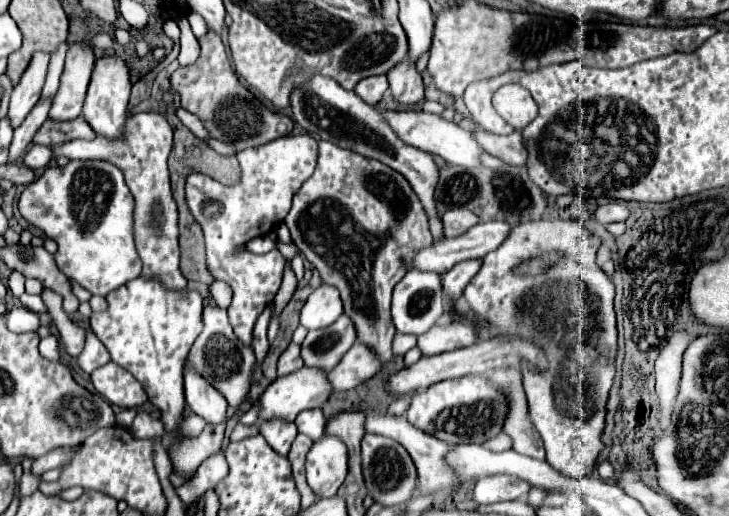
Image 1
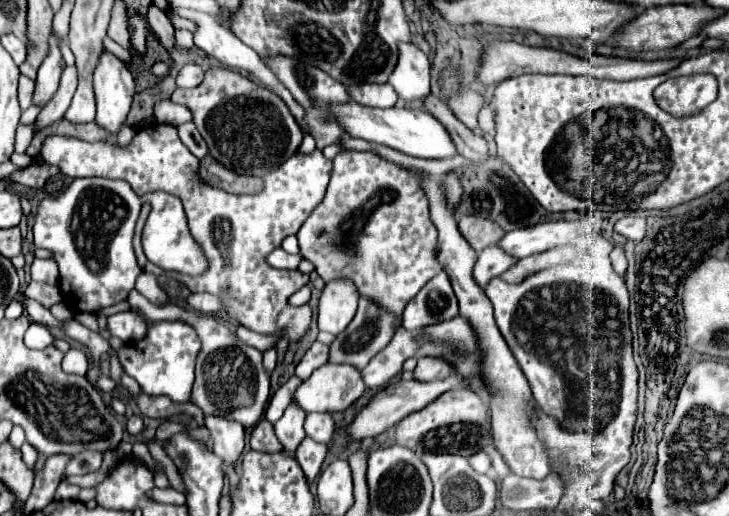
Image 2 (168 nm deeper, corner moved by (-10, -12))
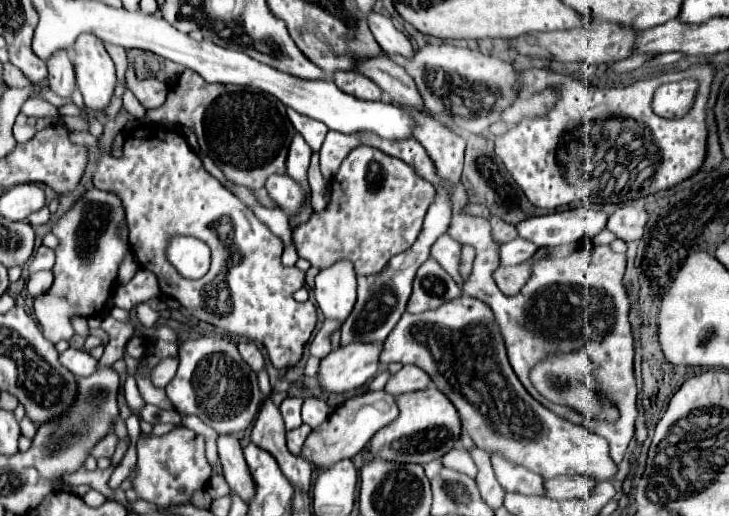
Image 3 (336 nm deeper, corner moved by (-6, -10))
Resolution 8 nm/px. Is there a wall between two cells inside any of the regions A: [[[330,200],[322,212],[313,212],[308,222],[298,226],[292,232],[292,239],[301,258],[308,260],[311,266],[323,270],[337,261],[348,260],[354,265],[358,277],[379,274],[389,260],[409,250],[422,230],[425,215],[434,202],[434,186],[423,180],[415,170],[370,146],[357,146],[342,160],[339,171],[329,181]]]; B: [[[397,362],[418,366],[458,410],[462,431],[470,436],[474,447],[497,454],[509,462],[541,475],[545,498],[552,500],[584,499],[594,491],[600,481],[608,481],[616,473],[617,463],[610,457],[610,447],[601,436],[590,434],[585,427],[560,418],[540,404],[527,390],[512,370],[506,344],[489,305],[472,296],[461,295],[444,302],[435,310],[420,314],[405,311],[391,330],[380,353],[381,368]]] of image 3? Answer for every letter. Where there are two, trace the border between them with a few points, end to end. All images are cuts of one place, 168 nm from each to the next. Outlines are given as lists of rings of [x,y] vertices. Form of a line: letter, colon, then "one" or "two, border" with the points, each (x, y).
A: one
B: two, border (544, 481), (557, 475), (580, 474), (594, 478), (598, 482)

